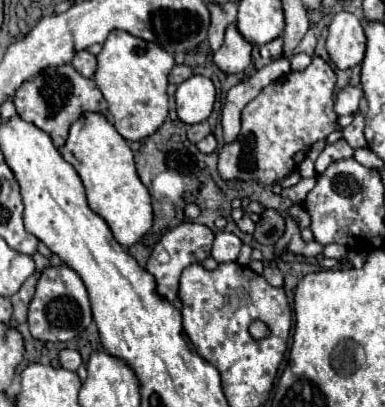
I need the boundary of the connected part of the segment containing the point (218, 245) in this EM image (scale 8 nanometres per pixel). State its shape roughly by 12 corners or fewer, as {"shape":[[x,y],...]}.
{"shape":[[225,230],[213,240],[211,256],[223,262],[235,262],[241,240]]}

